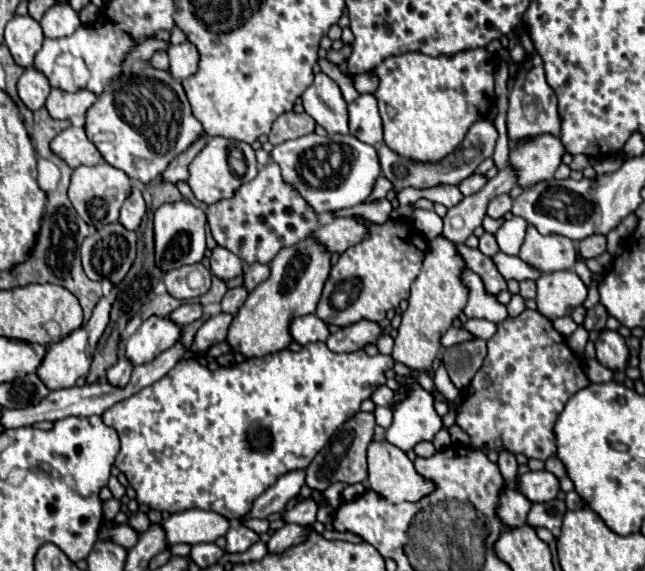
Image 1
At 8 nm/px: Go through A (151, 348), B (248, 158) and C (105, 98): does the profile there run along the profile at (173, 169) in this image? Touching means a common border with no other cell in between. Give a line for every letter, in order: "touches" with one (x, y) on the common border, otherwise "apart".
A: apart
B: touches (192, 160)
C: touches (180, 153)

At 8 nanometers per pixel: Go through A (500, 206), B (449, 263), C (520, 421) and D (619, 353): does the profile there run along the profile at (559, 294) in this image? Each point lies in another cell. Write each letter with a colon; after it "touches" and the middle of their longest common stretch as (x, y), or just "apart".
A: apart
B: apart
C: touches (543, 315)
D: apart

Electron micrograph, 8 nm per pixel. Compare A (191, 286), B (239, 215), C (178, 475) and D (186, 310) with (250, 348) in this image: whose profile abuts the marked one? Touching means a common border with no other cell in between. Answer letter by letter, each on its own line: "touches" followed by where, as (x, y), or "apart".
A: apart
B: touches (289, 246)
C: touches (268, 354)
D: apart

